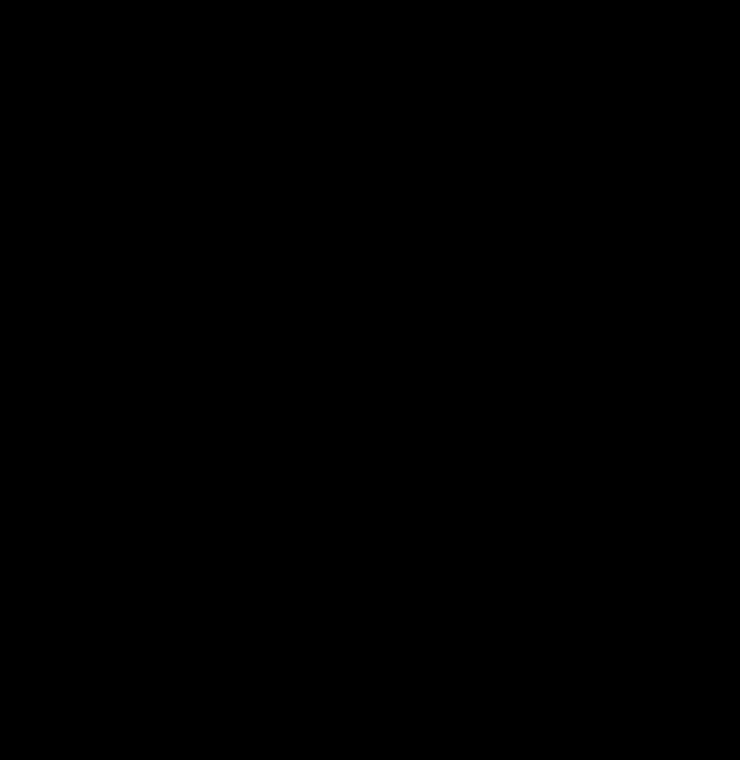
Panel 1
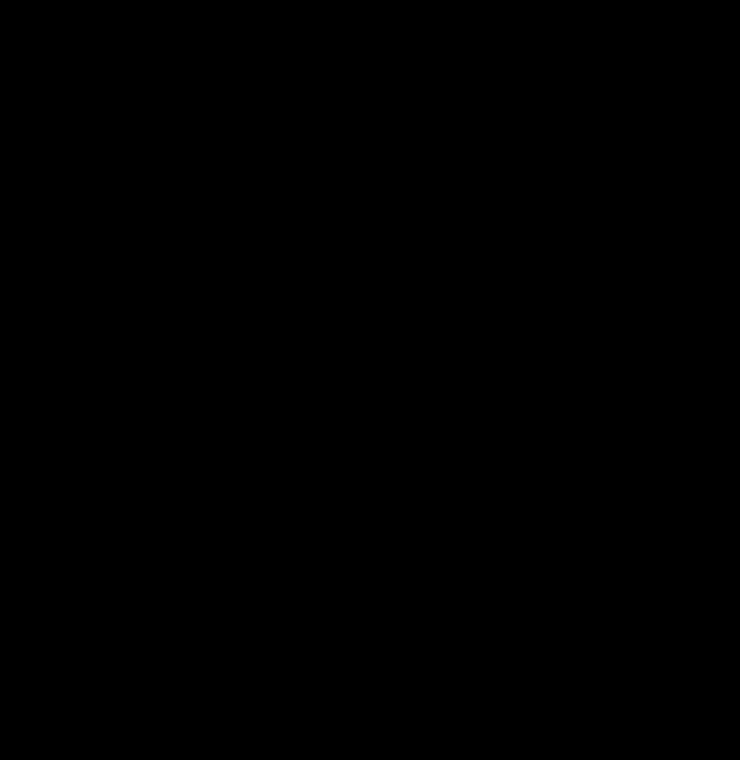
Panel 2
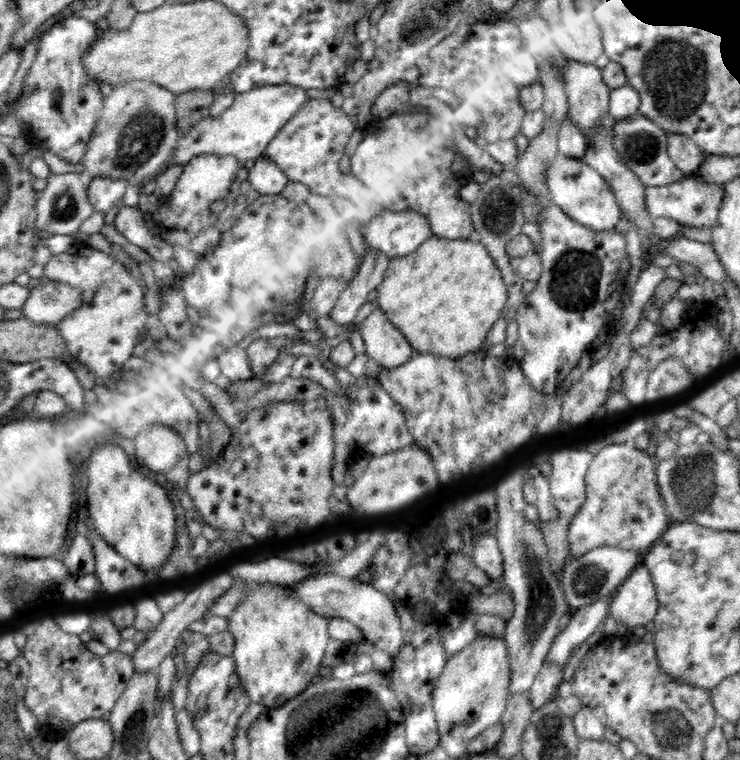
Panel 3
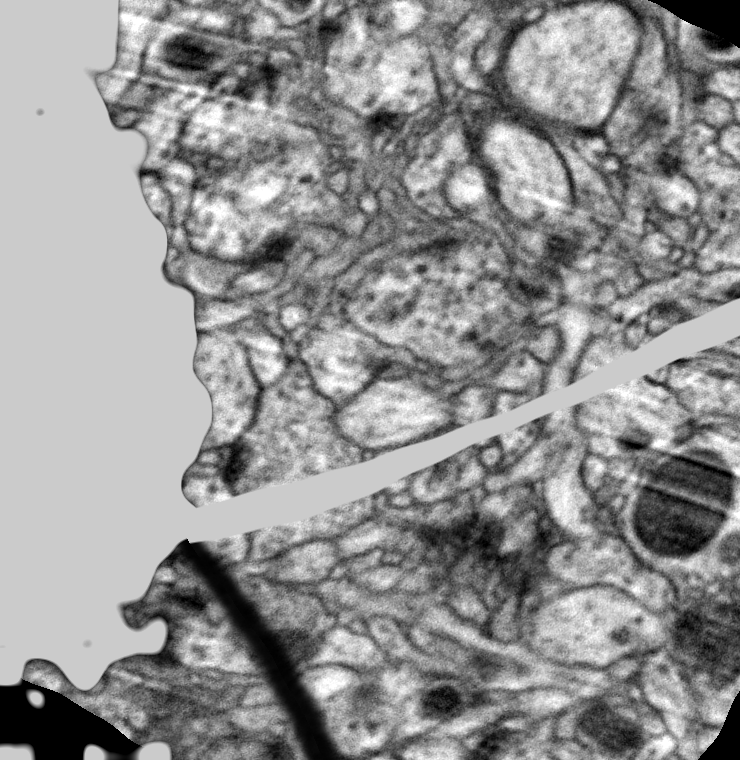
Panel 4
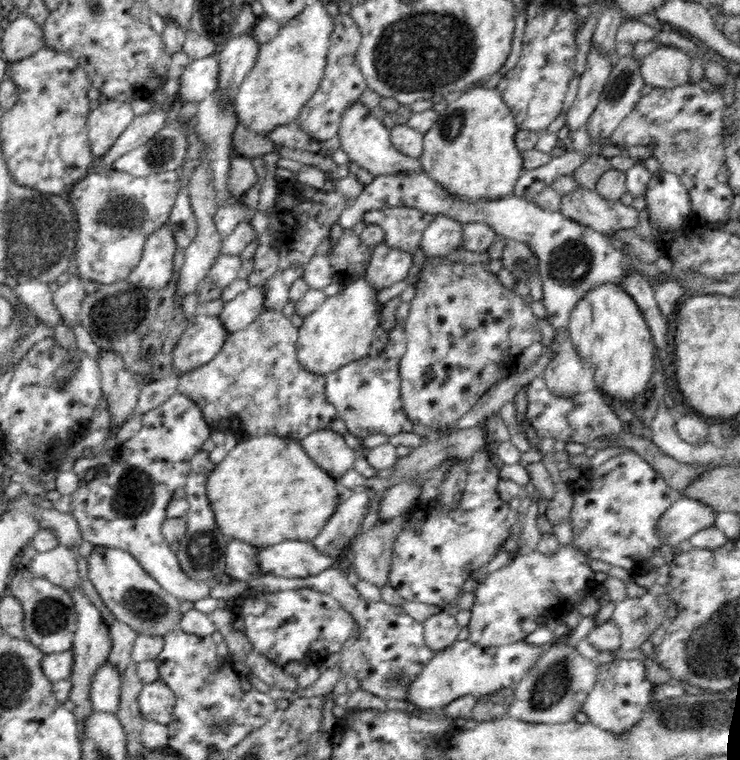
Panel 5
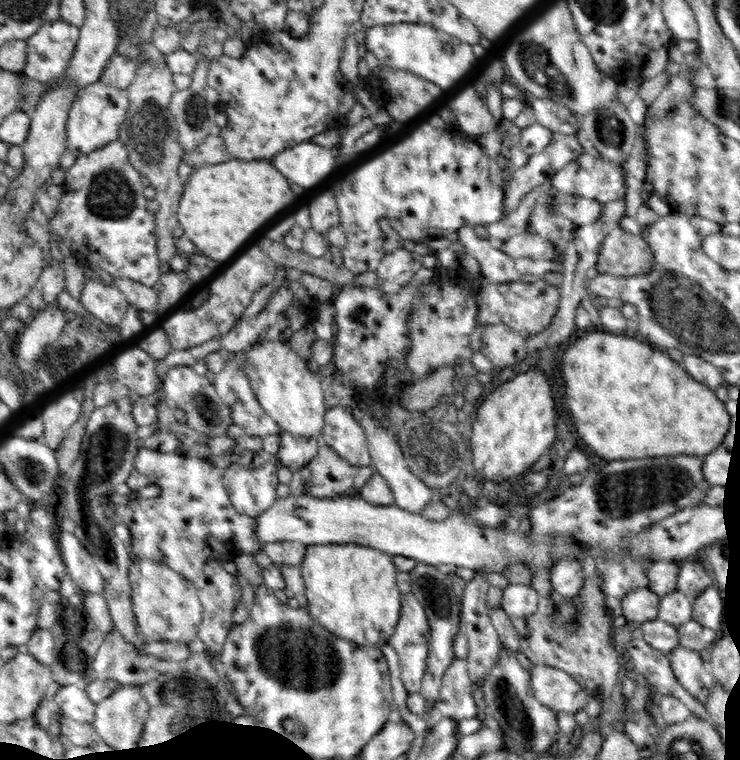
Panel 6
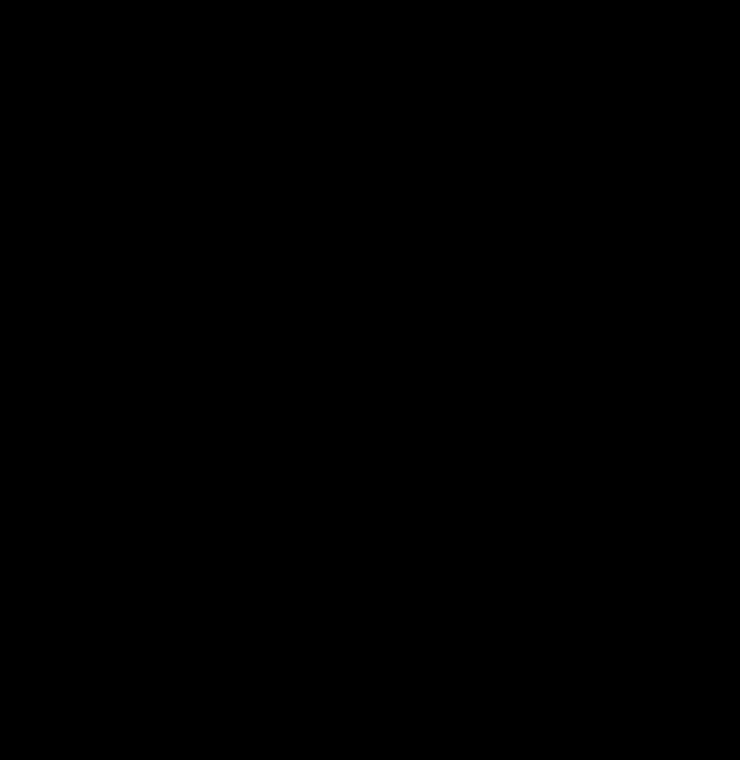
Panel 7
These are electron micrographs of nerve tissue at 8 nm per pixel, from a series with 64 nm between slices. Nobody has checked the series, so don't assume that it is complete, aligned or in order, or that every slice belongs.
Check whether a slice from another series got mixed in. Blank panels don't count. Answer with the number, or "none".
none

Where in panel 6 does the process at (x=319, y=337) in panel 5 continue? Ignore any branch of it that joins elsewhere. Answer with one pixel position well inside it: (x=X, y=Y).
(x=285, y=387)

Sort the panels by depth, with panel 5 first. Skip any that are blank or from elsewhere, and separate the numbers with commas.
5, 4, 3, 6

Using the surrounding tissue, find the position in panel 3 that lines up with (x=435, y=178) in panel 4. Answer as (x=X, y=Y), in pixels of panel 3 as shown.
(x=162, y=417)

